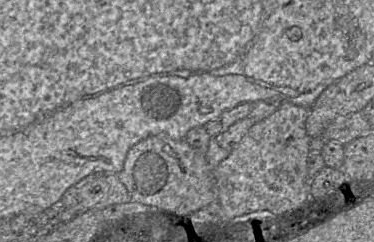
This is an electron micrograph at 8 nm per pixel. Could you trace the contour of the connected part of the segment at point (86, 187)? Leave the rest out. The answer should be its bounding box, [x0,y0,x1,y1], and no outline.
[58,172,132,214]

